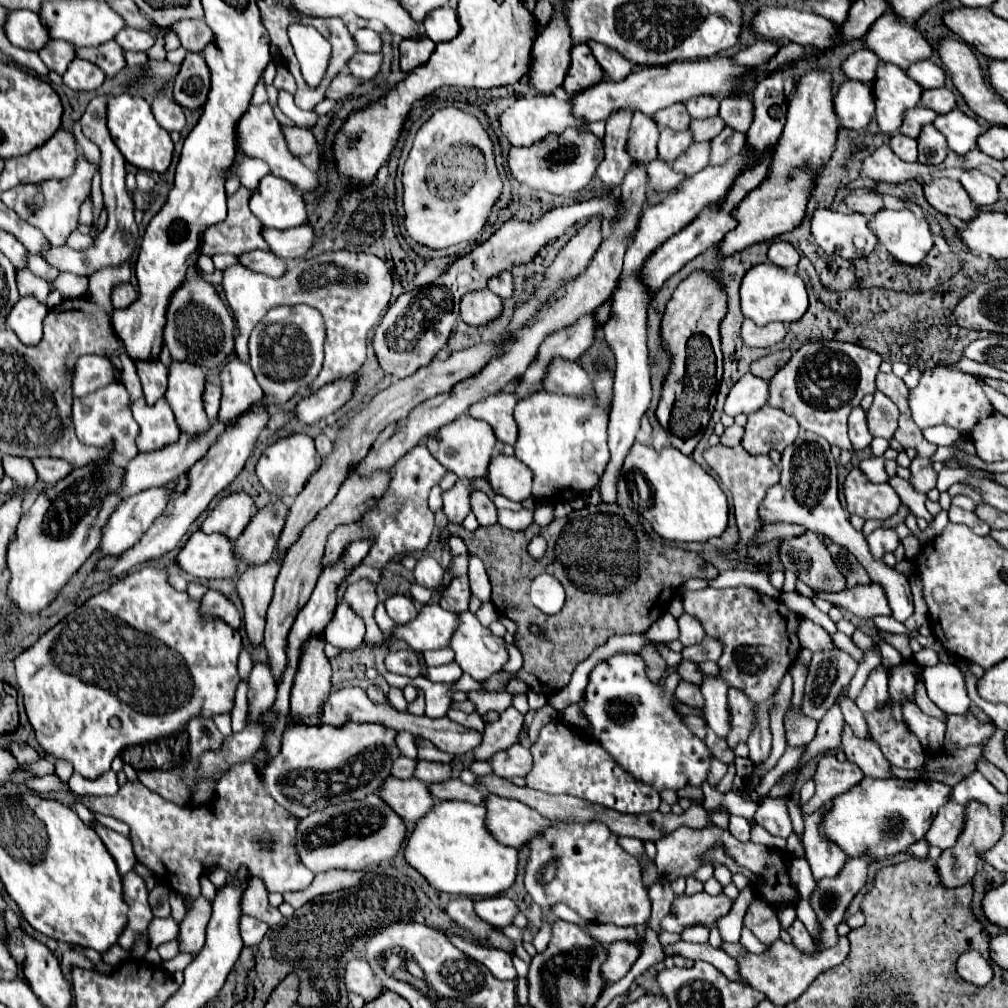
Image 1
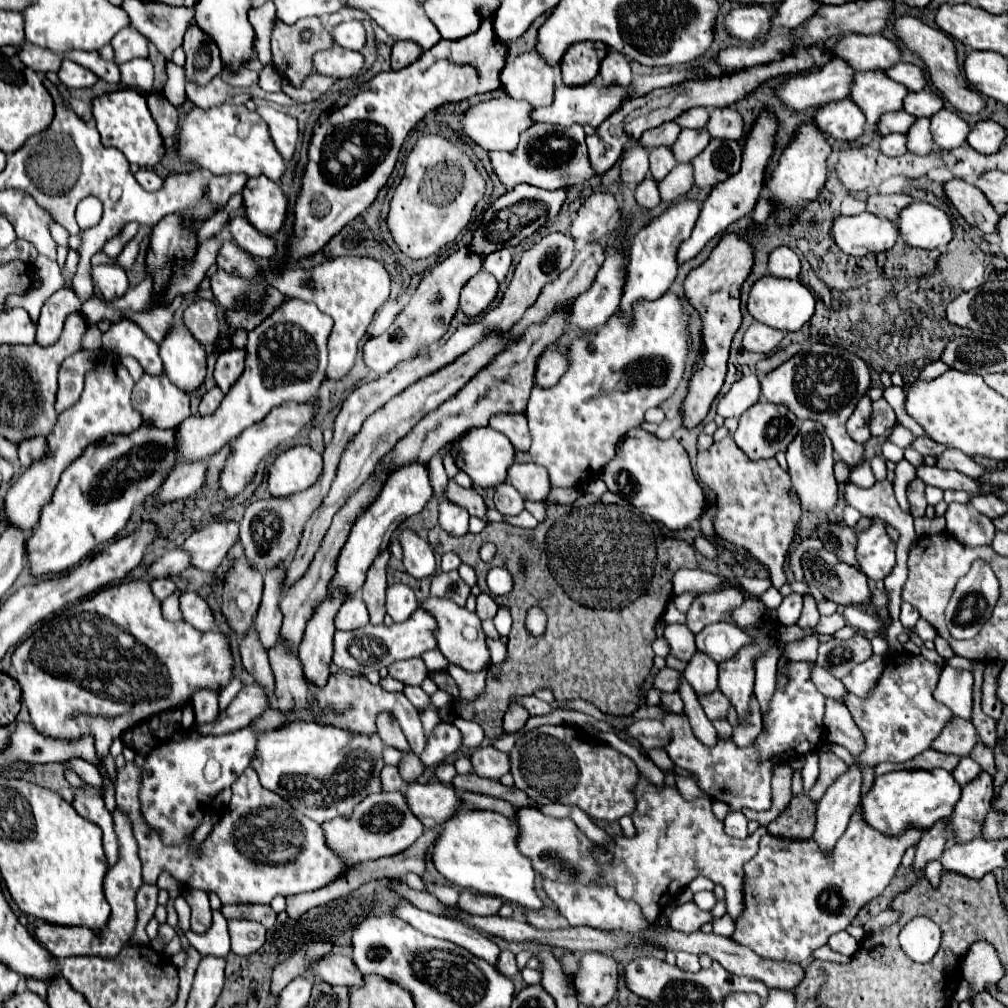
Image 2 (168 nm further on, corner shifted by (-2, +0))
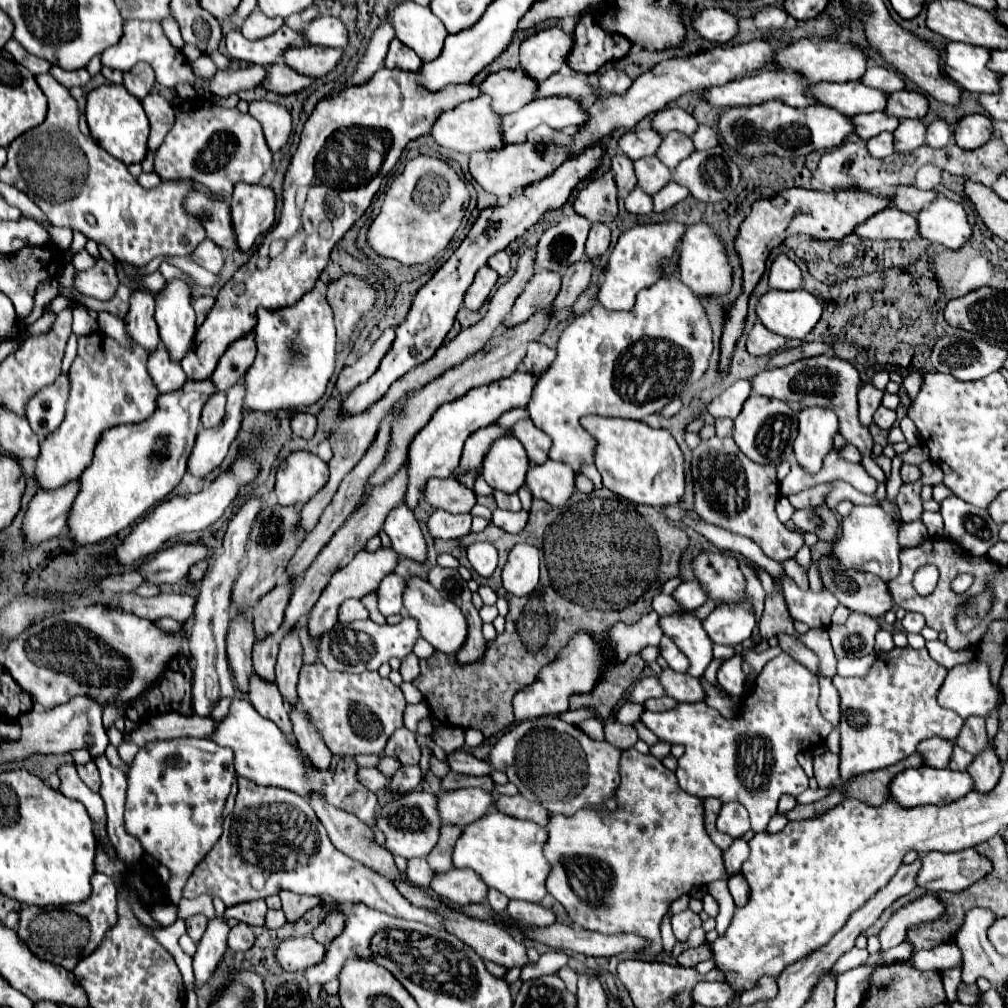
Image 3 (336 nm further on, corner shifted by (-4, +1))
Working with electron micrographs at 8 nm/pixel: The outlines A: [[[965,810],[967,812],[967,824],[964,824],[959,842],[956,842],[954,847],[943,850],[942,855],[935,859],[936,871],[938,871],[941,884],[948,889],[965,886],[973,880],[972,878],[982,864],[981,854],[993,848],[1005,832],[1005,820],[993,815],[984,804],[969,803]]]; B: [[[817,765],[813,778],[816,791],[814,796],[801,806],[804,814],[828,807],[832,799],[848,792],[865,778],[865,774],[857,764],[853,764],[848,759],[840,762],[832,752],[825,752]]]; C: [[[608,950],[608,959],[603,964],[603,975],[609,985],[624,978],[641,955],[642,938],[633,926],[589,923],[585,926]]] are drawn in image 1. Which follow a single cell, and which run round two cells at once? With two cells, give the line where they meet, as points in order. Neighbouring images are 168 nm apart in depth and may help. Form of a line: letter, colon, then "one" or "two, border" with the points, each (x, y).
A: one
B: one
C: two, border (639, 943), (627, 939), (617, 939), (606, 946)

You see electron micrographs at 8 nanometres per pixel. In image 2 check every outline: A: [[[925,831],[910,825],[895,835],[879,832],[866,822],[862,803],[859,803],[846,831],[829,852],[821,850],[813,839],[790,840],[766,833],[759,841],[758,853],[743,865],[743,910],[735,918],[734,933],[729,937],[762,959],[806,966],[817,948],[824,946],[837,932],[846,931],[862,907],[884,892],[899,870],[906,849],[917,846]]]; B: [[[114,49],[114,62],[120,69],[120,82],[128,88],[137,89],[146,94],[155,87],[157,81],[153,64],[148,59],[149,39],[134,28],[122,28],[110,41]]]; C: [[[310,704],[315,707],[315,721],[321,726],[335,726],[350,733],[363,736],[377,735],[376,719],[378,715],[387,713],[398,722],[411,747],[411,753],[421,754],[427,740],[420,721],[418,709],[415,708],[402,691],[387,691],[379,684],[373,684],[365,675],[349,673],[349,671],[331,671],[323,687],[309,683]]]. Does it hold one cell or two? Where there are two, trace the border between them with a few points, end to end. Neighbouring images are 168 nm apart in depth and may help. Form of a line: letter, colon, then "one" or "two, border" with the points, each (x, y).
A: one
B: two, border (147, 59), (135, 57), (119, 66)
C: one

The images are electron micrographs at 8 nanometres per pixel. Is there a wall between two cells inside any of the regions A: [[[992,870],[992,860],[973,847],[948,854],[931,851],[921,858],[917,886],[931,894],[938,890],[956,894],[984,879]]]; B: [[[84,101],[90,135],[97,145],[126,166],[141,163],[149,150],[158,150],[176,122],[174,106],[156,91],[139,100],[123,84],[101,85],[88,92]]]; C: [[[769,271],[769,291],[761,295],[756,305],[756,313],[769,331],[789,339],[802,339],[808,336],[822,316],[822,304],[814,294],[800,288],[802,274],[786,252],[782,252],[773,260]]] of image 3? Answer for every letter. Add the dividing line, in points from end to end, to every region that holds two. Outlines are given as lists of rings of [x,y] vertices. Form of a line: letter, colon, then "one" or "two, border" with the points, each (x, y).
A: one
B: two, border (141, 100), (141, 107), (149, 122), (149, 135), (147, 138), (147, 147), (149, 149)
C: two, border (799, 288), (793, 290), (769, 289)

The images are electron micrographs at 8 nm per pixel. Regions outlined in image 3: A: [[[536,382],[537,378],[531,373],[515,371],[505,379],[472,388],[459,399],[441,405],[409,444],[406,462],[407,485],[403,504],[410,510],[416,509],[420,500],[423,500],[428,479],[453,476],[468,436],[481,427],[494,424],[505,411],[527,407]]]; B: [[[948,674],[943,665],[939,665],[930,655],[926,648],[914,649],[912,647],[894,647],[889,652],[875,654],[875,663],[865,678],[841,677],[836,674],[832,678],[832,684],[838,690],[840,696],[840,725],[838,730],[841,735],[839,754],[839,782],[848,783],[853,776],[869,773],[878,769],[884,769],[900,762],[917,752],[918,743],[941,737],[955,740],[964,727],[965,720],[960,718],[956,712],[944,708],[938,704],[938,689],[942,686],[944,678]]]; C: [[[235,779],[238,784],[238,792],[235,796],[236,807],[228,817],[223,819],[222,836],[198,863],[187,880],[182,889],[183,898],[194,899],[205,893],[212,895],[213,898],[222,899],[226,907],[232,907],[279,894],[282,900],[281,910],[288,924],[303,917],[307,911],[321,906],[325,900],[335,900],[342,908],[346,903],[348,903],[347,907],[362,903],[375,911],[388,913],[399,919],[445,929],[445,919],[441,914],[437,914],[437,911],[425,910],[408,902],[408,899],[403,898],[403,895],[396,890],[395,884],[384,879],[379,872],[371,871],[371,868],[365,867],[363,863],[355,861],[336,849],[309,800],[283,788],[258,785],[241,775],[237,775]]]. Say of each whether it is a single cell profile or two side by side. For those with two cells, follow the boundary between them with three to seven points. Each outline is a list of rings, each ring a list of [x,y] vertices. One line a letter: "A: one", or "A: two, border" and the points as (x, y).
A: one
B: one
C: two, border (278, 893), (282, 889), (287, 889), (299, 894), (319, 895), (325, 899)

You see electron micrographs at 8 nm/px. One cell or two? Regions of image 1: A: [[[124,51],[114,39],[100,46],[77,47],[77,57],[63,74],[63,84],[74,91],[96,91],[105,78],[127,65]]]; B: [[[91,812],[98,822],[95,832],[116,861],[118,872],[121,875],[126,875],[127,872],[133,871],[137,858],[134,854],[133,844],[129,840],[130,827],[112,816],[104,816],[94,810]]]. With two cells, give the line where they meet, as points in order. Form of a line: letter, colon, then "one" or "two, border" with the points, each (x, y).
A: two, border (76, 57), (82, 57), (93, 62), (102, 70), (106, 77)
B: two, border (98, 824), (117, 831), (128, 838)

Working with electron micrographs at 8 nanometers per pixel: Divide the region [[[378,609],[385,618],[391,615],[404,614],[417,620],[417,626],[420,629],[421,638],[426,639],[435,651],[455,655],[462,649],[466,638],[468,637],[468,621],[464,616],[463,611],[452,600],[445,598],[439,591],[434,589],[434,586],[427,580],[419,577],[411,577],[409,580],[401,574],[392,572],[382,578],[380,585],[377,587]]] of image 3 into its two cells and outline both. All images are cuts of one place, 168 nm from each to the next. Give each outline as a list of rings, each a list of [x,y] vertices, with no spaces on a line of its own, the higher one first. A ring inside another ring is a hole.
[[[392,572],[382,578],[377,587],[378,609],[385,618],[391,615],[404,614],[404,591],[407,578]]]
[[[411,577],[404,591],[404,615],[417,620],[421,638],[426,639],[435,651],[455,655],[468,637],[468,621],[463,611],[452,600],[445,598],[427,580]]]

